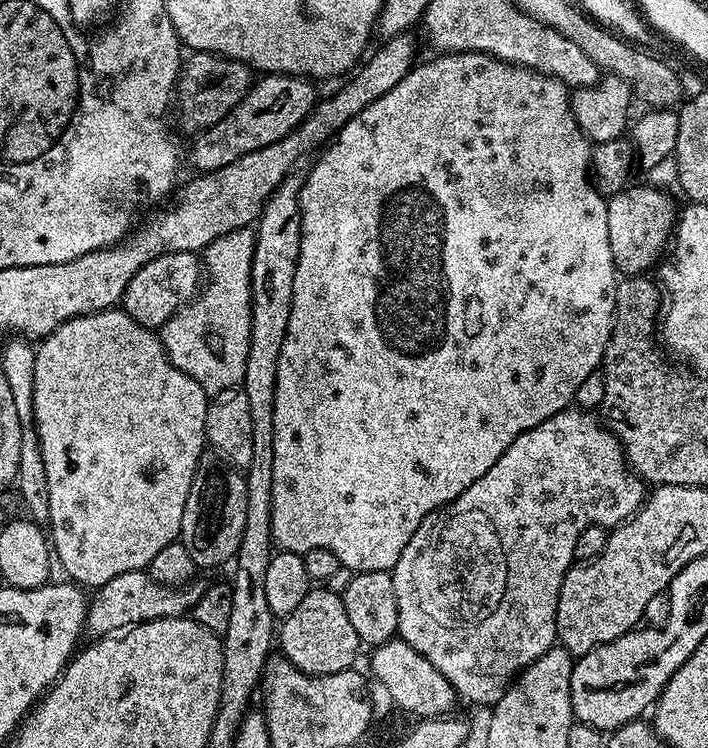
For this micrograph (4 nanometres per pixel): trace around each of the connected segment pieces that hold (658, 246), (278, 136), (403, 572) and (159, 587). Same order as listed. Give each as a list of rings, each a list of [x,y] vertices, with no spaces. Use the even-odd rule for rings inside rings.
[[[640,184],[637,188],[629,186],[615,192],[608,200],[607,226],[611,257],[614,258],[617,271],[624,276],[647,273],[654,260],[661,259],[663,250],[665,253],[677,218],[678,204],[656,188]]]
[[[264,74],[251,85],[249,91],[241,101],[221,121],[199,133],[191,142],[192,149],[187,149],[186,160],[196,167],[197,173],[213,172],[222,166],[230,166],[230,162],[238,162],[242,154],[250,154],[262,146],[270,146],[270,142],[278,142],[286,138],[312,112],[316,105],[318,93],[317,85],[311,79],[302,76],[282,76],[279,74]]]
[[[572,406],[514,438],[502,458],[498,458],[498,462],[494,462],[494,466],[490,466],[490,470],[486,470],[486,474],[482,474],[482,478],[478,478],[474,486],[470,486],[457,500],[451,500],[424,519],[422,526],[414,530],[414,538],[406,542],[402,558],[398,558],[396,565],[390,569],[394,582],[394,598],[398,598],[399,639],[418,650],[418,654],[422,654],[422,658],[426,658],[426,662],[430,662],[434,670],[442,673],[452,683],[452,688],[461,701],[469,700],[472,704],[485,706],[497,704],[513,680],[538,657],[553,648],[557,643],[555,616],[558,614],[559,591],[562,590],[562,582],[569,568],[574,564],[574,545],[578,542],[578,534],[582,534],[582,530],[586,530],[591,524],[609,530],[615,528],[635,515],[646,499],[645,481],[632,471],[624,449],[620,447],[620,440],[599,419],[596,421],[592,416],[595,415],[591,411]]]
[[[144,570],[118,574],[118,578],[110,578],[110,582],[91,593],[86,628],[89,633],[93,632],[93,637],[103,638],[151,620],[182,616],[196,605],[200,593],[201,589],[196,586],[168,588],[165,584],[157,584]]]

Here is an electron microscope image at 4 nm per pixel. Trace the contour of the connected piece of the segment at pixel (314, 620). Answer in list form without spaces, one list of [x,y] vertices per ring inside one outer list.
[[[326,586],[313,587],[306,598],[302,598],[294,614],[283,617],[278,628],[279,646],[284,651],[285,661],[310,676],[351,669],[356,664],[356,651],[362,648],[358,634],[354,634],[354,625],[346,614],[343,595],[332,593]]]

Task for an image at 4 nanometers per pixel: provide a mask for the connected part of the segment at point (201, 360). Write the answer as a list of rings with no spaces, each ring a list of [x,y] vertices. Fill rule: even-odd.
[[[237,228],[235,232],[228,232],[224,236],[217,238],[213,244],[208,245],[202,253],[202,264],[206,269],[206,283],[201,287],[196,299],[189,302],[184,308],[177,310],[158,332],[160,339],[164,341],[164,349],[170,358],[170,362],[174,362],[174,366],[178,366],[178,370],[182,370],[187,376],[194,378],[194,382],[198,382],[198,386],[202,386],[204,391],[209,394],[224,394],[229,390],[235,389],[246,374],[246,358],[247,351],[250,350],[251,336],[252,259],[254,258],[255,242],[255,235],[248,228]]]

